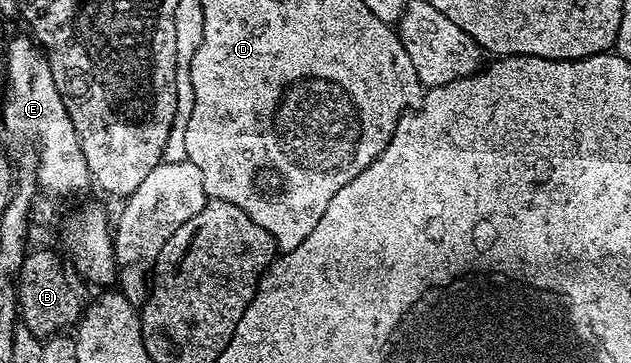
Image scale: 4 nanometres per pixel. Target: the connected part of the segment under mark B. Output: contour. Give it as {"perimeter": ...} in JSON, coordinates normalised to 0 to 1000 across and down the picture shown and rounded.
{"perimeter":[[[71,680],[41,694],[36,736],[27,752],[27,846],[32,893],[70,934],[120,898],[132,862],[132,829],[128,840],[95,713],[81,689],[65,683]]]}

